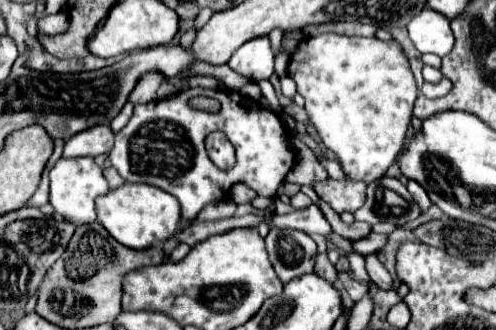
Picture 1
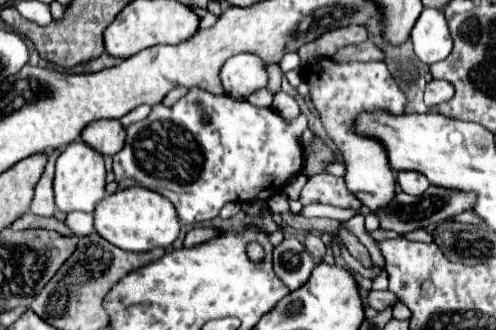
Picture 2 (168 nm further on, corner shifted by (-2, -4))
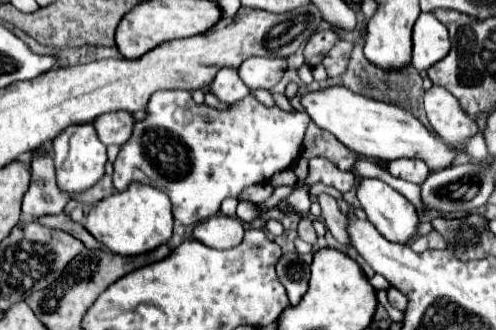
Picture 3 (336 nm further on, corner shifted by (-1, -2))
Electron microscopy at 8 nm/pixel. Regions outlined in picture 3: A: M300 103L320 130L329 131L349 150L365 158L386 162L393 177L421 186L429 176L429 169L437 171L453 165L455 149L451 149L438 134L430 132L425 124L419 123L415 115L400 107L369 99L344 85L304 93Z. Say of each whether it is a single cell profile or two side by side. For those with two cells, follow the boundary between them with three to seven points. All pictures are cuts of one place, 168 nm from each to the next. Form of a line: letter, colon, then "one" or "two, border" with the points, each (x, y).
A: two, border (386, 162), (394, 158), (417, 156), (429, 168)

